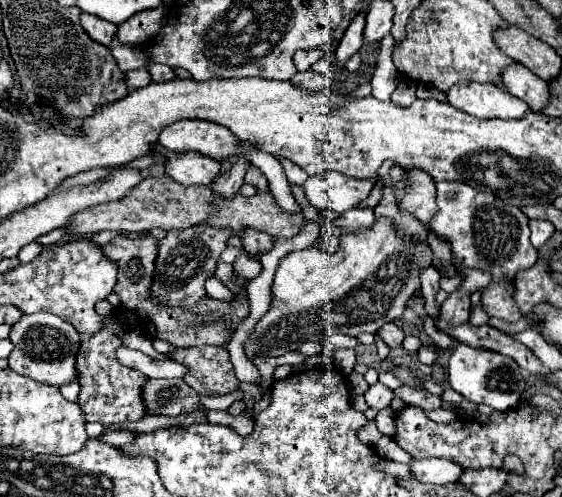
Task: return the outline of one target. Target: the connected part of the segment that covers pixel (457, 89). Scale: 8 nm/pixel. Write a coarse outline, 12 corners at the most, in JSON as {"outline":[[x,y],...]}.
{"outline":[[455,83],[451,107],[477,119],[517,119],[525,101],[497,85]]}

